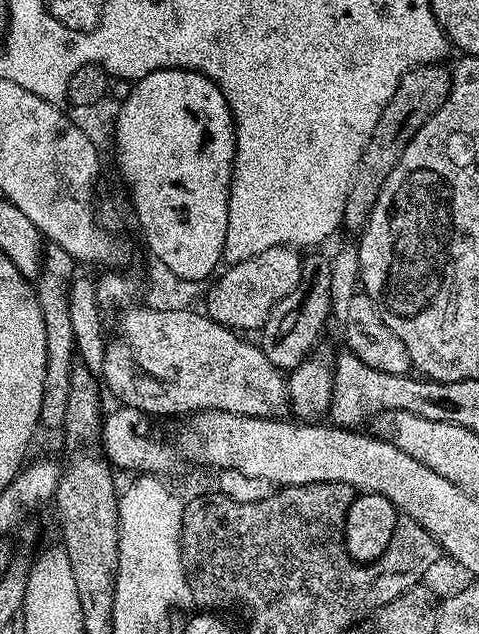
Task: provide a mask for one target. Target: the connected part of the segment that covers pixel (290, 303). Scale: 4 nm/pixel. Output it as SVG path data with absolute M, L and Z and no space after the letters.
M319 251L312 253L315 253L312 257L304 256L302 258L303 277L297 283L297 287L293 291L289 291L289 295L285 295L285 299L281 299L275 304L273 311L267 317L267 321L263 324L261 330L261 336L263 336L261 348L263 353L269 359L269 363L273 363L277 368L284 371L296 369L320 344L319 328L326 323L327 316L332 316L333 313L331 308L331 258L327 255L322 257Z

